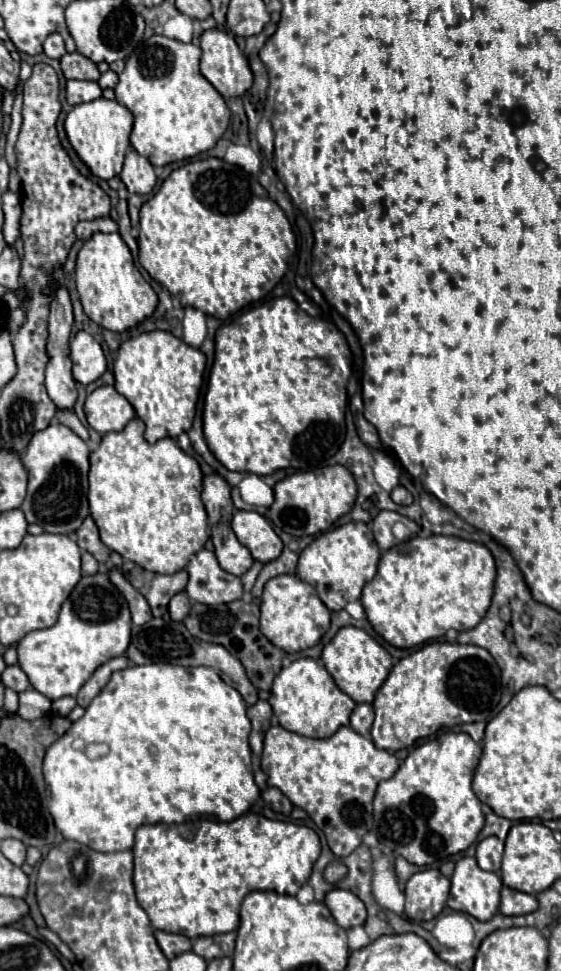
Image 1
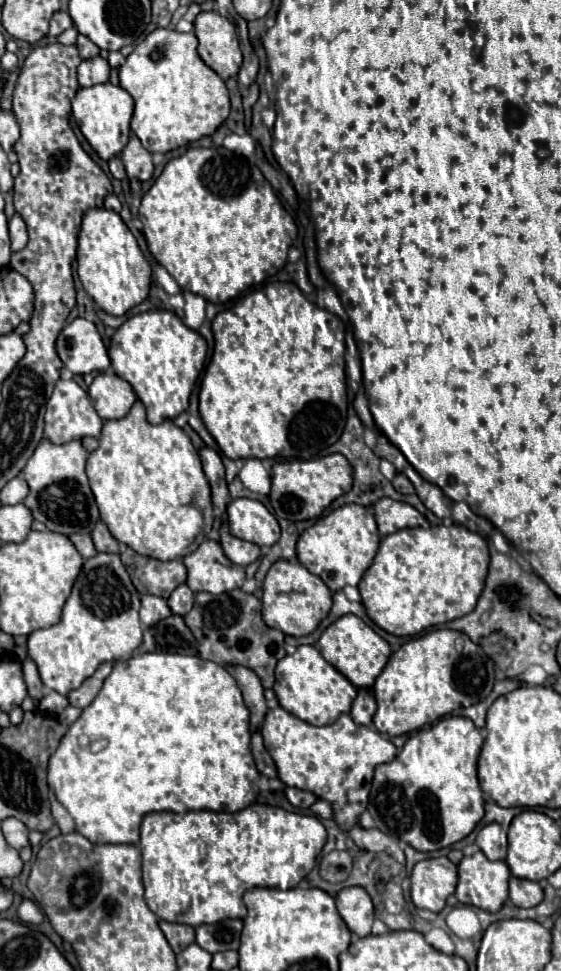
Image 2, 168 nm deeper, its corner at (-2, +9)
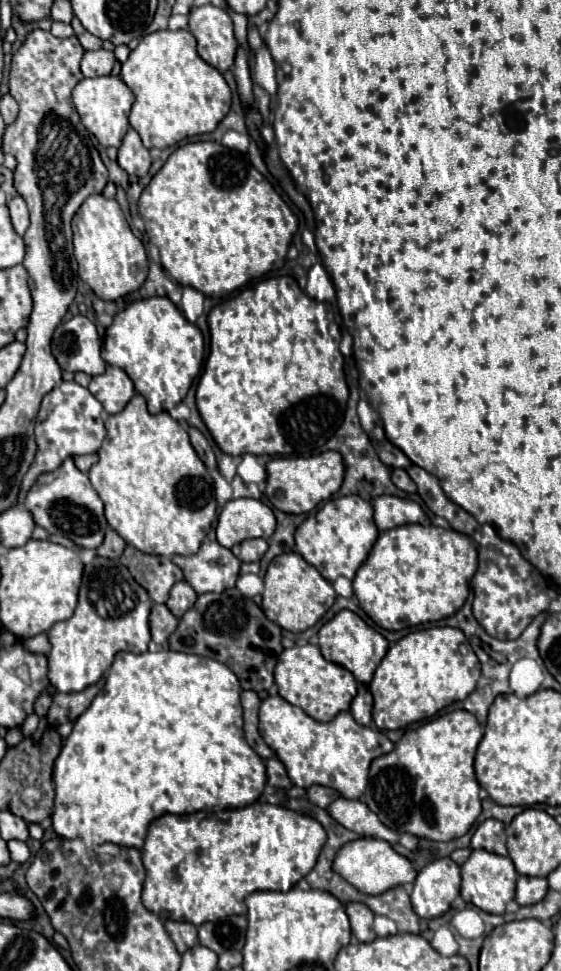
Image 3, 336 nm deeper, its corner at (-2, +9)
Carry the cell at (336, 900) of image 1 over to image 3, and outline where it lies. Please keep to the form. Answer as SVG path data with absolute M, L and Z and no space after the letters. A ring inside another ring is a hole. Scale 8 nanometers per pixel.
M351 902L351 904L347 904L345 910L347 910L349 922L351 922L353 936L359 942L371 942L375 938L375 932L373 932L373 912L367 910L367 906L363 906L361 902Z

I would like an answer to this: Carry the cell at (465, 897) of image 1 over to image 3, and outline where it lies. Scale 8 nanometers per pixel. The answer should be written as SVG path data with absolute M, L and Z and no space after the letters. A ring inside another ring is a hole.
M473 850L469 860L461 866L461 898L467 904L473 904L477 908L481 908L483 912L489 914L503 914L505 906L509 900L513 900L515 896L515 882L517 882L517 870L511 862L509 856L499 856L499 854L491 854L487 850Z

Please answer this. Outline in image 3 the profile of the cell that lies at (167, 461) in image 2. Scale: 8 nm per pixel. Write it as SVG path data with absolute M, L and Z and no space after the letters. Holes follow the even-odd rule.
M135 394L123 412L109 416L105 428L107 436L101 444L101 450L97 452L99 461L89 470L89 480L105 504L105 518L109 526L127 544L145 554L195 554L201 546L205 530L215 520L217 502L213 492L213 478L201 458L195 454L187 432L181 430L177 420L173 420L167 412L151 416L141 394Z

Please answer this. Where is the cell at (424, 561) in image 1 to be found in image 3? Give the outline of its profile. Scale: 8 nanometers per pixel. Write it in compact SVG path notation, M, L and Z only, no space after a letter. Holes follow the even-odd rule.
M407 524L379 534L367 562L353 578L363 612L385 630L403 630L453 616L467 600L477 570L477 544L461 532Z

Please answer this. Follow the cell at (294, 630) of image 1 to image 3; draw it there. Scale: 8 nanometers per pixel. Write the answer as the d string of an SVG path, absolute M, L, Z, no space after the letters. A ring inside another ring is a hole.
M297 552L277 556L265 574L265 592L263 592L263 612L265 616L279 624L283 630L289 632L303 632L315 626L323 614L335 602L333 586L311 566L307 564Z

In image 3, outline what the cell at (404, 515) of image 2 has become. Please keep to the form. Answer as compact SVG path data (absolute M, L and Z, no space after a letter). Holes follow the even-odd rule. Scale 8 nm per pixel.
M379 496L373 502L375 510L375 524L379 530L391 530L395 526L405 524L429 524L423 508L417 502L403 500L397 496Z

